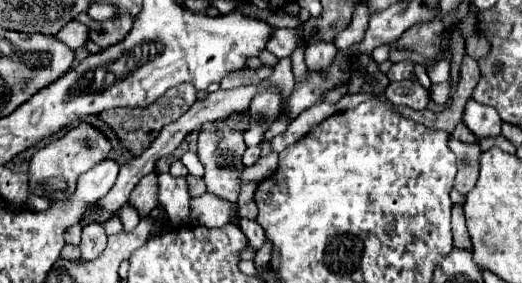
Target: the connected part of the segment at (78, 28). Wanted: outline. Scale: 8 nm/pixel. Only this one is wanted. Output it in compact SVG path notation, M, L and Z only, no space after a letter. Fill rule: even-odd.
M72 21L67 23L54 37L70 48L77 49L82 47L89 38L89 28L84 24Z

